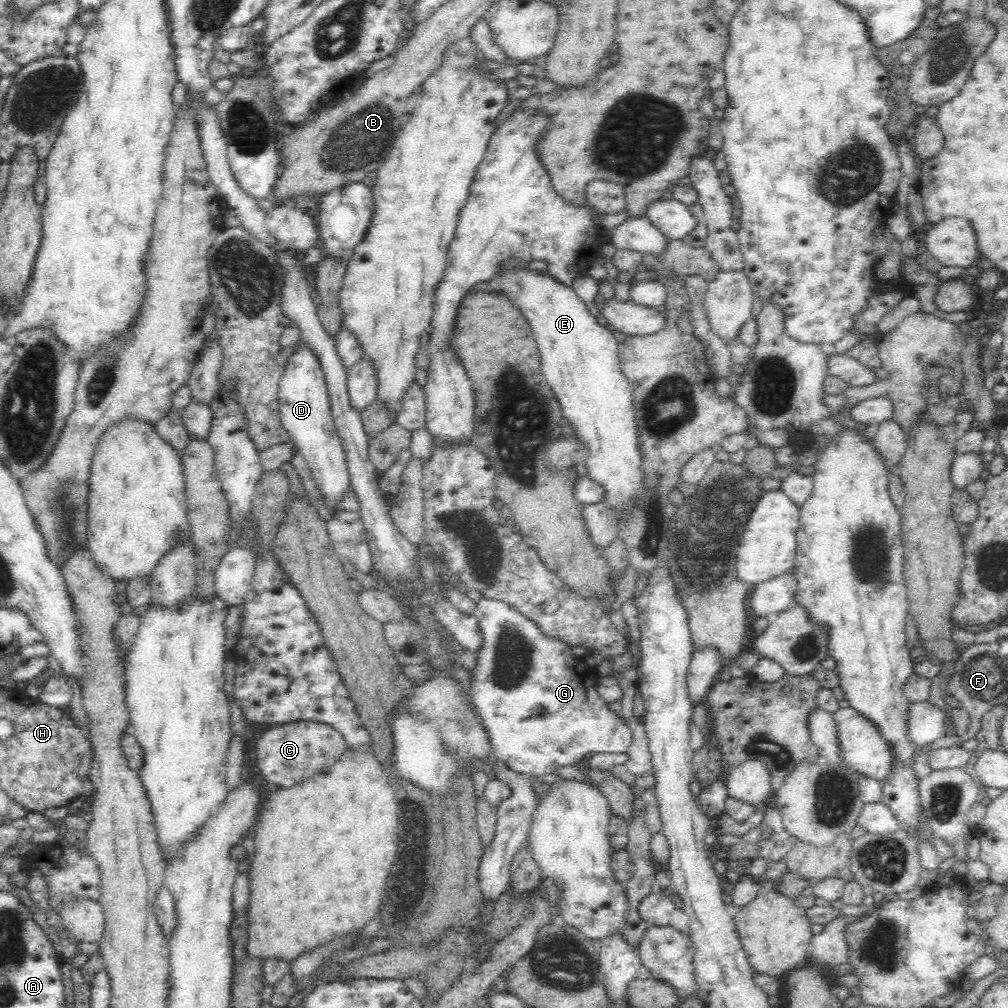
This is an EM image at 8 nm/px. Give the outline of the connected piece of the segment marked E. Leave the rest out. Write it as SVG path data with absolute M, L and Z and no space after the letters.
M506 257L498 266L497 273L494 275L493 283L497 290L500 290L504 293L509 301L516 306L523 317L530 323L532 330L534 330L533 334L536 334L536 342L538 342L538 350L540 350L540 356L542 356L542 374L544 374L544 378L548 380L548 384L552 386L552 390L554 390L554 394L558 396L558 400L560 400L560 406L562 406L562 412L564 412L564 417L567 418L568 422L570 422L574 427L576 427L576 435L580 435L580 439L584 439L588 445L590 445L590 456L588 456L588 460L586 460L586 468L587 468L587 476L592 480L596 480L600 485L605 487L604 498L602 500L606 501L606 503L610 503L610 505L614 505L616 509L618 509L618 514L621 512L621 508L628 502L631 501L639 492L642 492L642 473L640 473L639 462L641 461L641 456L639 456L638 450L638 441L637 441L637 426L634 418L634 404L633 398L631 395L631 387L630 383L626 381L624 375L620 371L620 360L618 357L619 352L619 344L614 336L613 331L609 331L606 327L600 325L588 308L586 304L576 295L576 292L572 289L572 285L566 285L558 279L552 277L552 275L545 271L536 271L530 270L530 266L528 263L516 263L514 261L514 257Z

